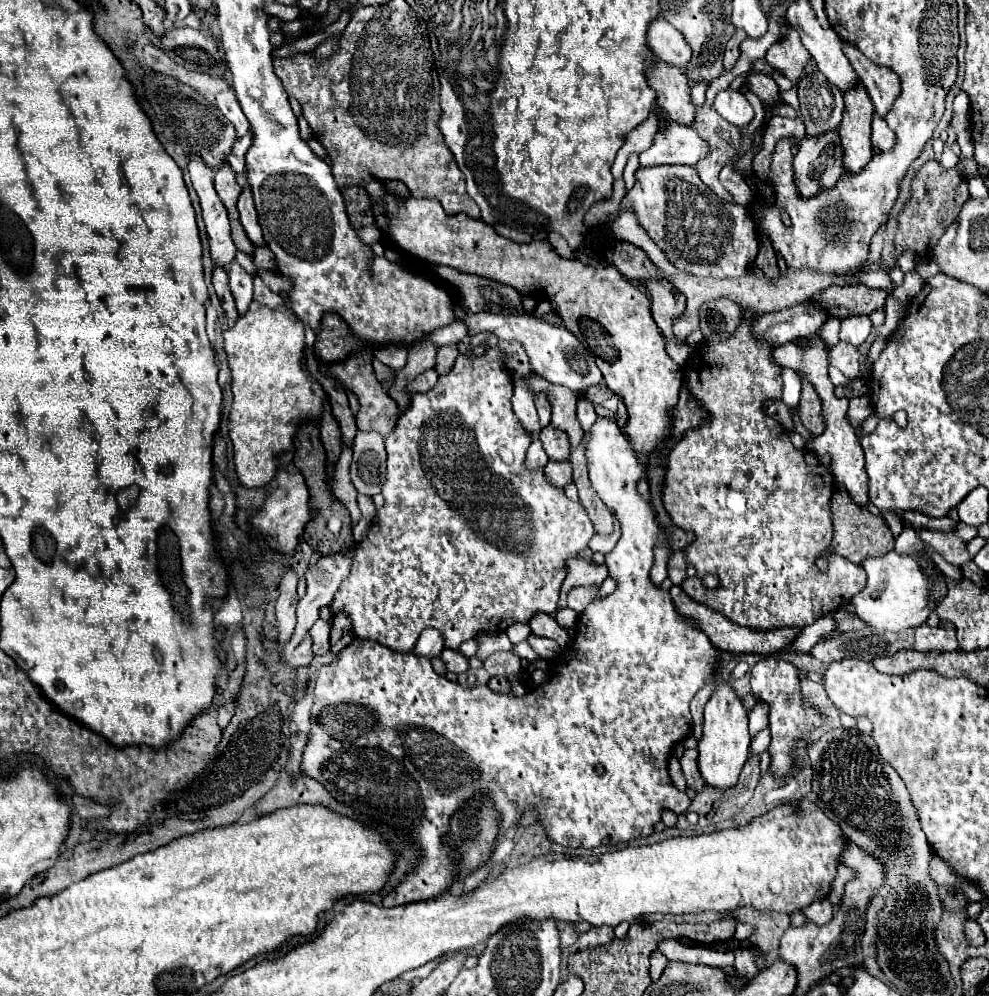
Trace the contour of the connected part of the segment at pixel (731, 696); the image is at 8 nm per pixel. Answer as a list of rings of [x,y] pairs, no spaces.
[[[719,682],[719,690],[711,696],[705,706],[705,722],[703,722],[703,738],[699,740],[699,772],[709,788],[729,790],[739,782],[739,774],[743,764],[749,758],[751,736],[747,730],[747,712],[739,700],[739,696],[731,690],[729,684]]]

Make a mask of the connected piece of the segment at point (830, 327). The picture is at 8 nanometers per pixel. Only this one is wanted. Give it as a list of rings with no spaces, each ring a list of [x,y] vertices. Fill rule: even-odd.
[[[827,318],[827,322],[817,330],[815,336],[819,336],[825,344],[827,344],[827,350],[831,350],[837,342],[839,342],[839,318]]]

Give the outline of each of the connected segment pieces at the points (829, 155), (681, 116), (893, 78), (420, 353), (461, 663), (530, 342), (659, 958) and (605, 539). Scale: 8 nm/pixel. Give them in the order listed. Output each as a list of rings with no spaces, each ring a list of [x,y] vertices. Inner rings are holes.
[[[829,130],[823,136],[805,136],[799,142],[793,168],[795,180],[799,182],[799,192],[803,196],[835,186],[845,170],[839,132]]]
[[[655,58],[651,66],[647,66],[645,76],[649,86],[657,92],[657,104],[667,112],[667,116],[677,124],[691,124],[695,106],[691,104],[691,88],[683,70]]]
[[[843,42],[843,52],[849,58],[853,70],[857,72],[861,84],[867,88],[871,102],[875,106],[875,112],[885,118],[891,110],[897,94],[901,92],[901,82],[897,74],[891,68],[883,68],[873,64],[869,58],[865,58],[855,46]]]
[[[421,340],[415,342],[413,346],[409,346],[409,358],[407,364],[397,370],[397,376],[391,384],[391,388],[387,388],[387,394],[397,402],[397,410],[407,410],[409,406],[409,384],[425,370],[435,366],[435,352],[437,348],[429,342],[429,340]]]
[[[445,648],[443,654],[441,654],[441,660],[445,662],[447,670],[453,672],[453,674],[463,674],[463,672],[467,672],[467,668],[469,668],[467,658],[465,658],[459,650],[447,650],[447,648]]]
[[[477,312],[473,316],[465,316],[461,322],[468,328],[467,340],[478,333],[490,332],[501,340],[521,342],[527,350],[531,370],[551,384],[565,386],[575,394],[585,396],[587,388],[599,386],[603,382],[603,374],[599,372],[591,352],[563,324],[549,324],[543,320],[535,320],[533,316],[527,314],[493,314],[493,312]]]
[[[653,952],[651,954],[651,980],[659,980],[663,968],[667,966],[667,958],[661,954],[661,952]]]
[[[615,526],[615,530],[613,530],[609,536],[595,532],[595,534],[593,534],[593,538],[591,538],[591,542],[589,542],[589,548],[591,548],[593,552],[609,554],[609,552],[615,548],[615,544],[617,544],[619,534],[621,534],[621,532],[619,532],[619,528],[617,528],[617,526]]]

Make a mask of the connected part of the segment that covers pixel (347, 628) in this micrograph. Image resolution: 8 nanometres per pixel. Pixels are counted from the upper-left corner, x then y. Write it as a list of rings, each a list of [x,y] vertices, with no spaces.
[[[337,612],[333,616],[333,624],[331,624],[331,652],[339,652],[345,646],[349,646],[353,642],[355,632],[351,626],[351,618],[347,618],[345,612]]]

